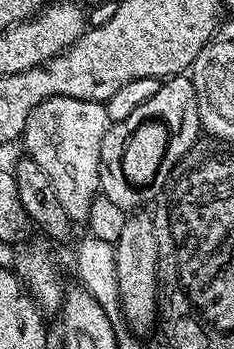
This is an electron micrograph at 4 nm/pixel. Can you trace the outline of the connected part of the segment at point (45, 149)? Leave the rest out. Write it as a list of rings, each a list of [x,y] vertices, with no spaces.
[[[71,97],[44,99],[34,108],[32,115],[28,115],[26,130],[21,135],[21,140],[26,141],[25,152],[33,161],[40,163],[44,175],[48,175],[48,180],[52,182],[52,191],[56,191],[56,199],[60,199],[60,207],[64,207],[64,211],[70,217],[71,222],[85,222],[86,216],[90,214],[94,198],[99,196],[100,143],[104,143],[104,135],[111,124],[103,102],[72,99]]]

